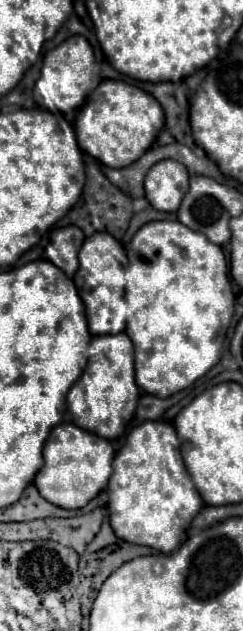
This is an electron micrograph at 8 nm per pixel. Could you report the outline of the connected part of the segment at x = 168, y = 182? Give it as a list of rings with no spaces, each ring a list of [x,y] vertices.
[[[174,159],[158,161],[144,179],[146,199],[154,209],[174,213],[188,191],[188,179],[190,175],[182,163]]]

